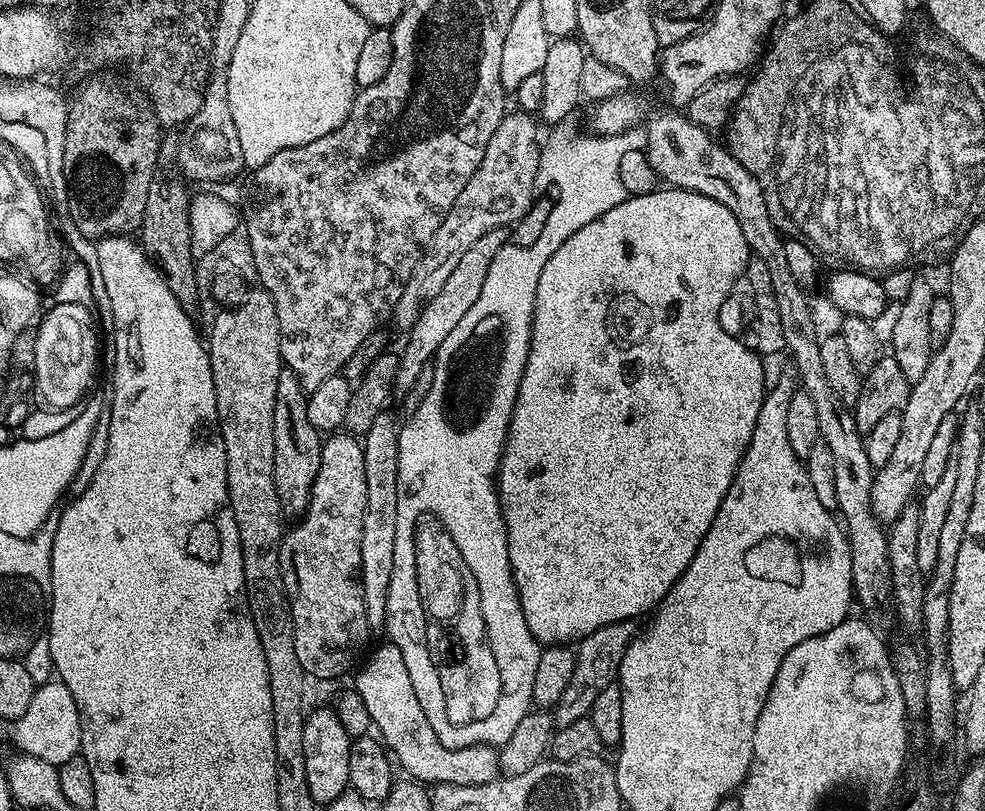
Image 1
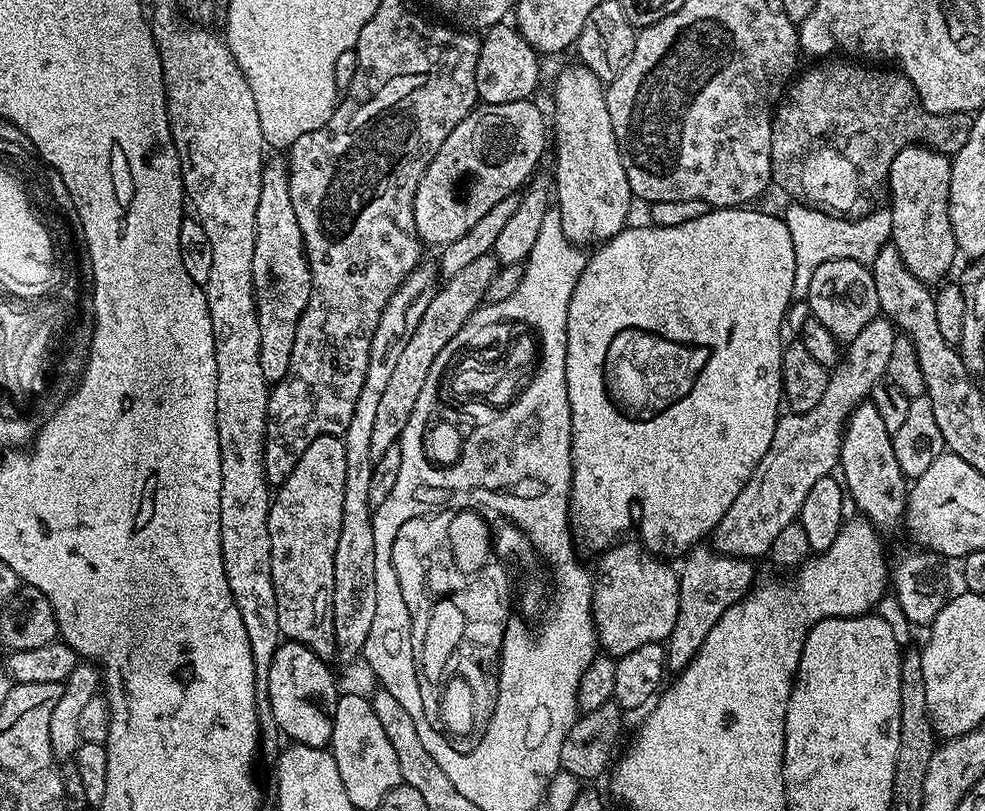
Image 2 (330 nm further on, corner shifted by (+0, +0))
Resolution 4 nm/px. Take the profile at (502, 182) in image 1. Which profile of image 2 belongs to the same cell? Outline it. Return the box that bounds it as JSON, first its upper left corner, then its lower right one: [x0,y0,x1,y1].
[332,262,438,664]

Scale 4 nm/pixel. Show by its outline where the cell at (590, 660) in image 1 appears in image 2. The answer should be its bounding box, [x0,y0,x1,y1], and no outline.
[712,316,897,560]

